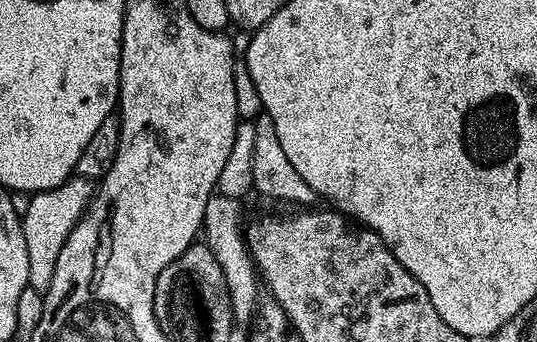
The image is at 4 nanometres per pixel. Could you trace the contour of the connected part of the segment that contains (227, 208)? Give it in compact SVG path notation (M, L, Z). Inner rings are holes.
M220 193L208 200L204 211L204 222L202 224L203 242L211 250L215 262L222 267L223 276L226 278L228 296L231 298L234 323L250 325L256 315L259 304L257 298L257 284L259 288L259 274L253 256L249 252L249 245L245 241L242 203L240 199L227 197Z

